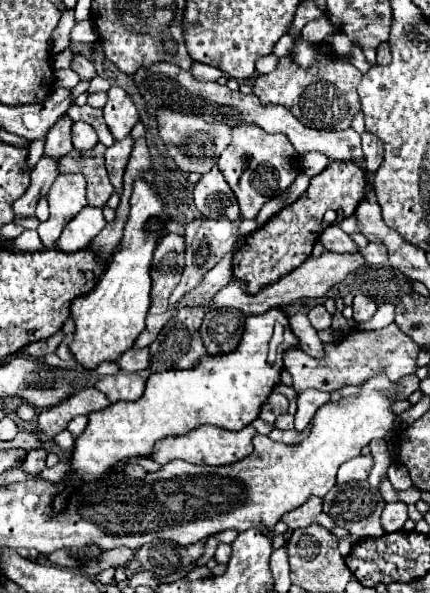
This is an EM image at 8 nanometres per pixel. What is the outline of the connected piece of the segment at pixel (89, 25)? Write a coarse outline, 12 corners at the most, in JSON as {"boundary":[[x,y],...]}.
{"boundary":[[90,19],[76,23],[70,45],[96,41],[98,31]]}

